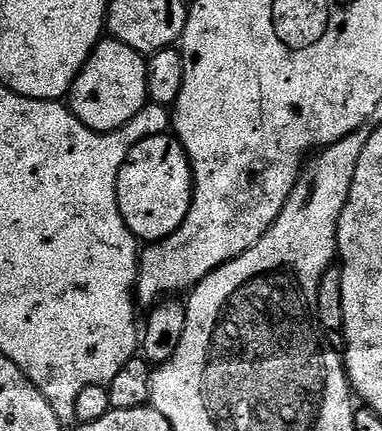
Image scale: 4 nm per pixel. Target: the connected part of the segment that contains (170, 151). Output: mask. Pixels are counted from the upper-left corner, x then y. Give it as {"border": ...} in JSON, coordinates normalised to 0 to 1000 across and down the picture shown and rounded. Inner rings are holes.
{"border":[[[437,311],[361,327],[309,401],[309,485],[335,534],[366,559],[437,555],[487,513],[500,473],[503,385],[469,323]]]}

